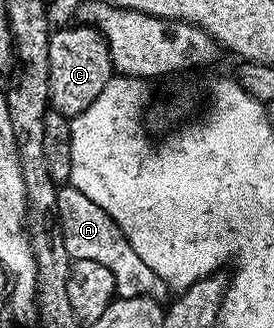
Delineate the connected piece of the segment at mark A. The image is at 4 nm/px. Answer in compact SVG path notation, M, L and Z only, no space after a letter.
M69 184L63 185L58 191L56 218L71 259L96 260L96 264L104 264L104 268L108 268L114 277L117 297L165 299L165 294L168 294L166 281L156 276L156 272L152 272L144 260L140 260L140 252L136 252L125 230L118 226L112 216L108 216L108 212L104 212L104 208L100 208L100 204L92 204L84 192Z

